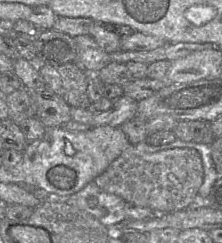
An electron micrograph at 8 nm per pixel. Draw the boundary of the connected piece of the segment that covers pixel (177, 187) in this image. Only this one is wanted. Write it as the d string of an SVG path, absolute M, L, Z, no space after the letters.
M130 144L94 182L102 190L117 195L127 204L146 207L155 213L170 213L189 208L199 202L204 169L201 155L192 148L174 148L155 153L139 151Z

